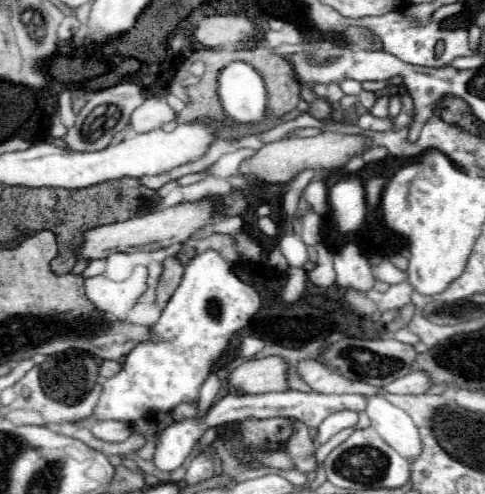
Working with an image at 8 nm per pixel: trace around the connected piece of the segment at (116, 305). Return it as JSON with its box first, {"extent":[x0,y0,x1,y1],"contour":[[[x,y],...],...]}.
{"extent":[84,267,146,321],"contour":[[[138,267],[130,279],[122,283],[114,283],[104,279],[102,275],[90,277],[84,281],[84,291],[90,301],[94,301],[94,307],[102,313],[114,315],[116,319],[124,321],[130,307],[136,303],[136,299],[146,291],[146,267]]]}

